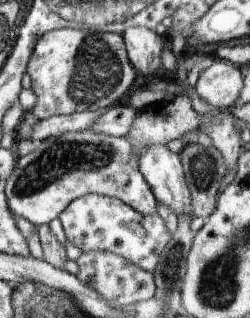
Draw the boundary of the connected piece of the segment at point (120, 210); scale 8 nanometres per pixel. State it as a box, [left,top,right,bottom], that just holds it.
[58,194,171,273]

